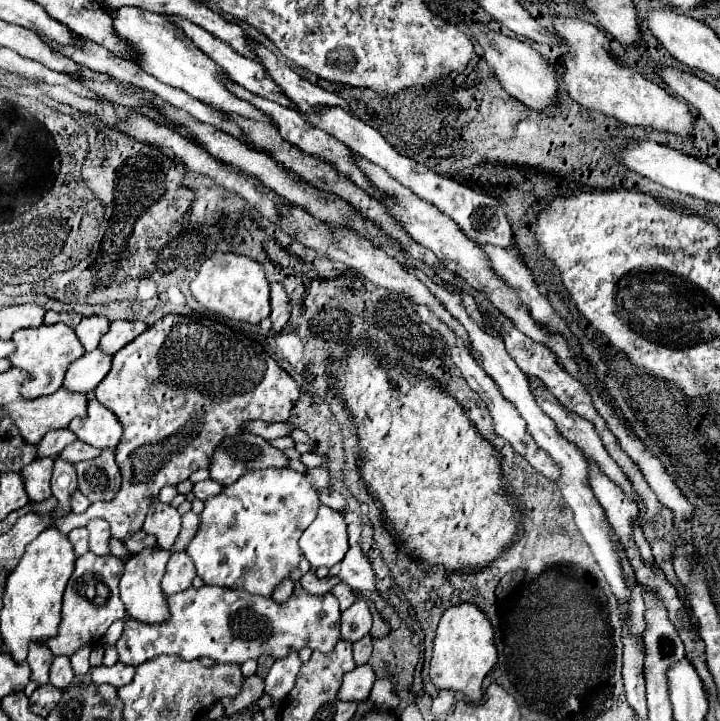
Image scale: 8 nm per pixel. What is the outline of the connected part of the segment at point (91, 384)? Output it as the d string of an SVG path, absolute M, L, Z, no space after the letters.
M92 350L78 360L74 360L64 376L64 388L70 392L88 394L94 392L94 388L104 380L112 364L112 356L104 354L102 350Z

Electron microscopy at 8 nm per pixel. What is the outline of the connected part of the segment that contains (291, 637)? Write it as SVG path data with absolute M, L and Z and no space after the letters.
M220 586L188 588L166 598L170 618L162 624L144 624L130 618L116 642L120 662L136 668L158 654L178 654L184 660L208 656L216 662L242 664L248 658L258 658L262 654L282 658L288 650L298 652L304 646L330 652L340 640L340 608L330 592L314 596L302 590L298 596L292 594L284 604L276 604L272 598L264 600L260 596L244 594L242 590L238 590L234 600L224 594L226 588Z

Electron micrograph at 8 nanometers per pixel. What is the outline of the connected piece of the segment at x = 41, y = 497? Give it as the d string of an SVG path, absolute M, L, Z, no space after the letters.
M36 458L30 466L26 466L20 472L30 502L44 502L46 498L52 496L50 492L52 466L54 466L52 458Z

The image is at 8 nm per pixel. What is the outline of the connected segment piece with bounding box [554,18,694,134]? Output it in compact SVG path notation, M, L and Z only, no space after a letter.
M556 18L556 36L568 46L564 58L564 86L572 100L580 106L614 116L616 120L632 126L652 126L674 134L688 134L692 130L692 116L688 104L676 100L656 82L644 78L634 68L620 66L610 56L610 42L602 30L580 18Z

